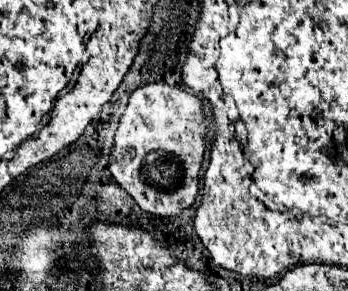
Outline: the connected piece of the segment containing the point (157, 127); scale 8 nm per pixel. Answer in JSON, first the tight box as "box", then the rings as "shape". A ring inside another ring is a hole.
{"box":[110,82,208,216],"shape":[[[166,82],[136,88],[120,118],[110,156],[110,174],[144,212],[176,216],[196,200],[208,126],[202,100],[196,94],[180,86],[168,86]],[[148,154],[160,154],[160,158],[170,160],[146,160]]]}

